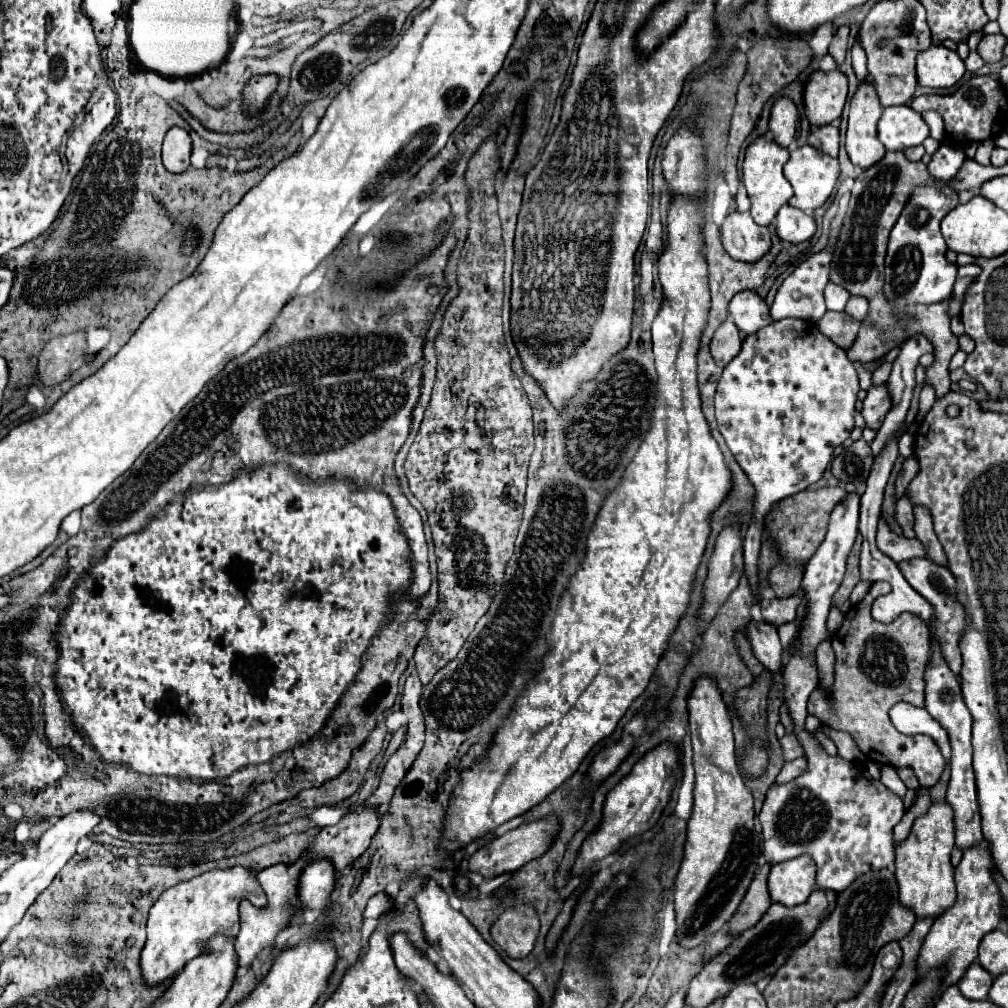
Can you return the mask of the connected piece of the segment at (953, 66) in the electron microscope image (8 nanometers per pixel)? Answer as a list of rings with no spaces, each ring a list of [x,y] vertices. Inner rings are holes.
[[[931,46],[917,56],[917,82],[929,88],[951,88],[963,74],[965,64],[957,52],[945,46]]]

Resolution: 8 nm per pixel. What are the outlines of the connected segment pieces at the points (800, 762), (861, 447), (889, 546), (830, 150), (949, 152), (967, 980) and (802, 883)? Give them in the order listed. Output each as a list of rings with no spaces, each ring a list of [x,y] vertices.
[[[795,758],[791,762],[785,762],[779,776],[777,776],[777,784],[785,784],[791,782],[795,776],[801,776],[801,772],[807,768],[807,760],[805,758]]]
[[[861,438],[853,442],[849,448],[845,448],[835,460],[831,462],[833,476],[843,484],[861,484],[867,480],[869,470],[873,464],[873,452],[871,446]]]
[[[879,522],[877,548],[883,554],[887,554],[891,560],[895,560],[895,562],[903,562],[903,560],[923,558],[925,556],[923,546],[921,546],[919,540],[909,540],[909,538],[903,538],[903,536],[891,532],[885,522]]]
[[[833,124],[813,128],[813,132],[809,134],[809,144],[813,148],[837,158],[837,152],[839,152],[839,128],[833,126]]]
[[[941,144],[939,150],[933,154],[933,160],[929,162],[929,172],[937,180],[951,180],[959,172],[965,158],[967,158],[965,152],[955,150],[955,148],[947,146],[947,144]]]
[[[973,962],[963,974],[963,978],[957,982],[961,994],[969,1000],[985,1000],[991,984],[993,984],[993,976],[987,970],[983,970],[979,962]]]
[[[797,856],[793,860],[773,864],[769,874],[771,900],[787,906],[801,904],[817,888],[815,876],[817,868],[811,856]]]

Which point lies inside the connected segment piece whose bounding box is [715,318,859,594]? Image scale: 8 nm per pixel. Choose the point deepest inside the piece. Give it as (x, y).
(787, 401)

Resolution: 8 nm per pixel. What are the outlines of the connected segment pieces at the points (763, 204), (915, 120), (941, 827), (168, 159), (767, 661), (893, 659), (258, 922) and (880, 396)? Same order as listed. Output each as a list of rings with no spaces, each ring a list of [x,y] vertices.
[[[757,138],[745,154],[743,162],[743,184],[747,190],[747,196],[751,200],[751,216],[759,226],[769,226],[773,218],[777,216],[779,208],[789,202],[791,198],[791,184],[783,176],[783,166],[789,160],[789,150],[775,144],[771,138]]]
[[[889,106],[879,120],[879,140],[889,152],[921,144],[929,136],[929,126],[911,106]]]
[[[933,800],[923,816],[913,822],[909,836],[895,844],[895,876],[899,880],[899,900],[919,918],[939,916],[955,902],[953,866],[949,862],[955,846],[955,822],[945,800]]]
[[[171,128],[163,142],[163,164],[169,172],[185,172],[189,168],[191,138],[183,128]]]
[[[751,622],[747,630],[747,640],[751,642],[755,658],[771,672],[779,674],[781,672],[781,654],[783,646],[777,636],[777,628],[773,628],[767,622]]]
[[[875,582],[867,596],[845,614],[841,628],[831,638],[835,652],[833,686],[829,690],[815,688],[809,696],[807,710],[817,716],[821,724],[851,734],[869,760],[893,768],[907,766],[915,772],[921,788],[931,788],[945,768],[939,746],[931,736],[905,736],[897,732],[889,720],[889,710],[897,702],[909,702],[913,706],[925,704],[923,672],[929,662],[929,630],[921,618],[907,612],[897,616],[891,624],[873,620],[873,600],[887,592],[891,592],[891,584]]]
[[[279,862],[275,866],[269,866],[267,870],[261,870],[257,874],[267,898],[269,898],[269,906],[259,910],[255,906],[251,906],[249,902],[241,904],[241,932],[235,940],[235,954],[237,954],[237,964],[239,968],[249,968],[253,964],[253,960],[265,950],[265,948],[273,948],[275,946],[275,936],[287,928],[291,916],[301,910],[299,904],[299,896],[297,896],[297,886],[299,886],[299,878],[297,876],[289,876],[287,868],[293,862]]]
[[[887,384],[881,386],[871,386],[867,390],[867,398],[863,400],[863,418],[867,422],[869,428],[879,430],[883,424],[883,416],[887,416],[887,412],[891,410],[891,396],[887,390]]]

